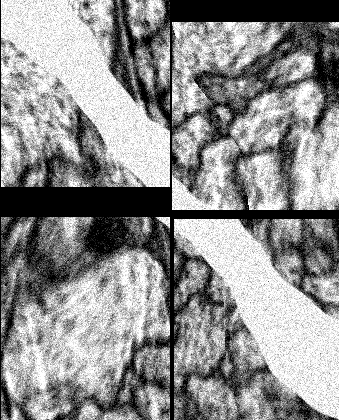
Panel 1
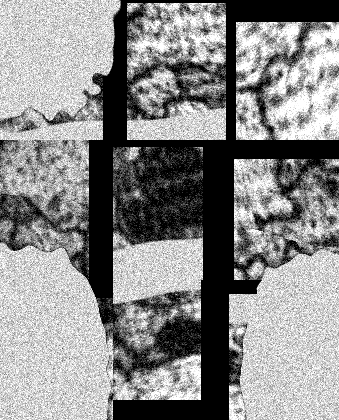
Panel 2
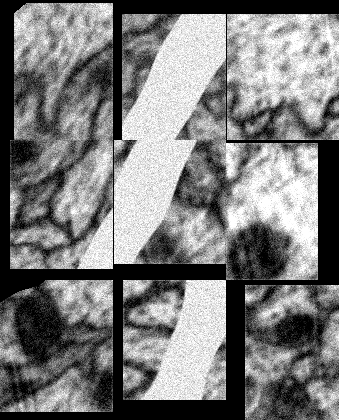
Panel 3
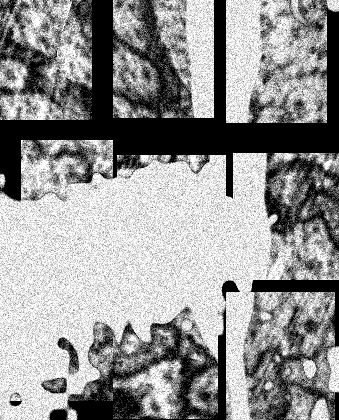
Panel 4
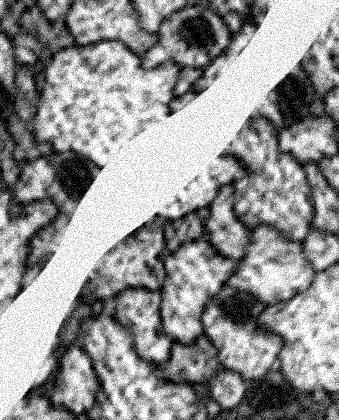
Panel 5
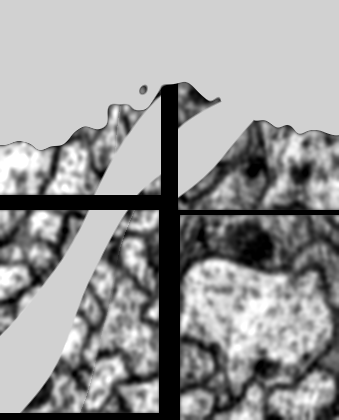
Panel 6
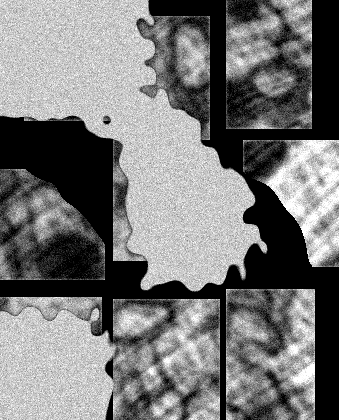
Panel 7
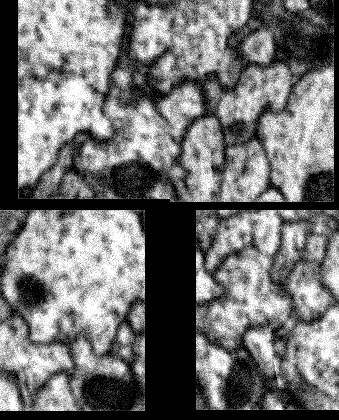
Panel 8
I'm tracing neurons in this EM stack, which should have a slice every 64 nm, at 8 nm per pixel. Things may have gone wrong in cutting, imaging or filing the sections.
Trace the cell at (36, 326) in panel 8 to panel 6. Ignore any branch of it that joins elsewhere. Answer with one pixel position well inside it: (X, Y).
(272, 325)

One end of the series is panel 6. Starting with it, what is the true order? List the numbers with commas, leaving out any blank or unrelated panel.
6, 2, 1, 4, 3, 5, 7, 8

